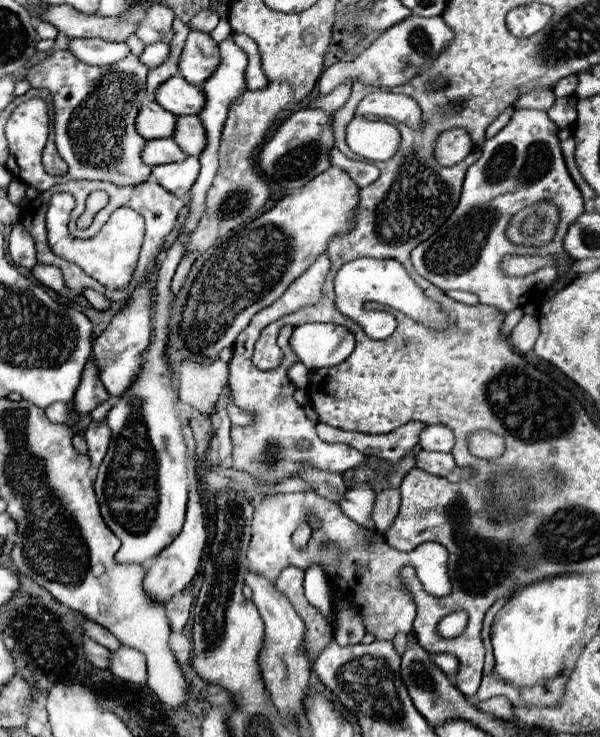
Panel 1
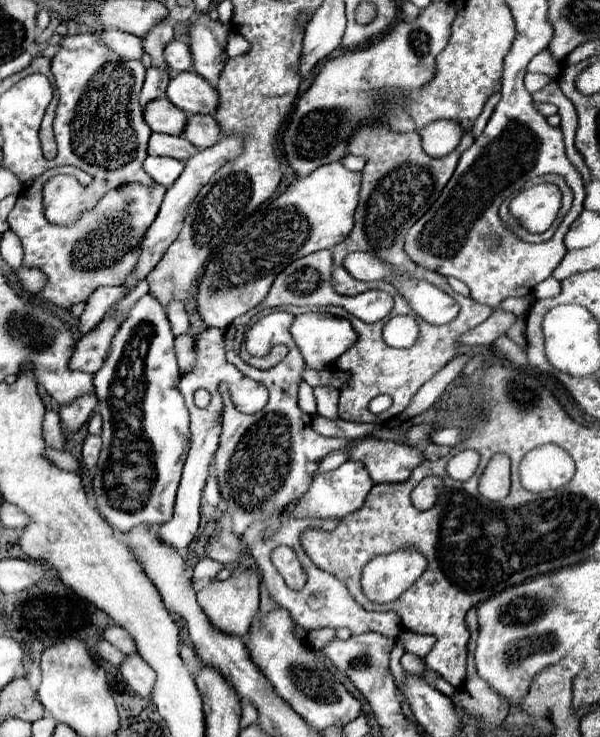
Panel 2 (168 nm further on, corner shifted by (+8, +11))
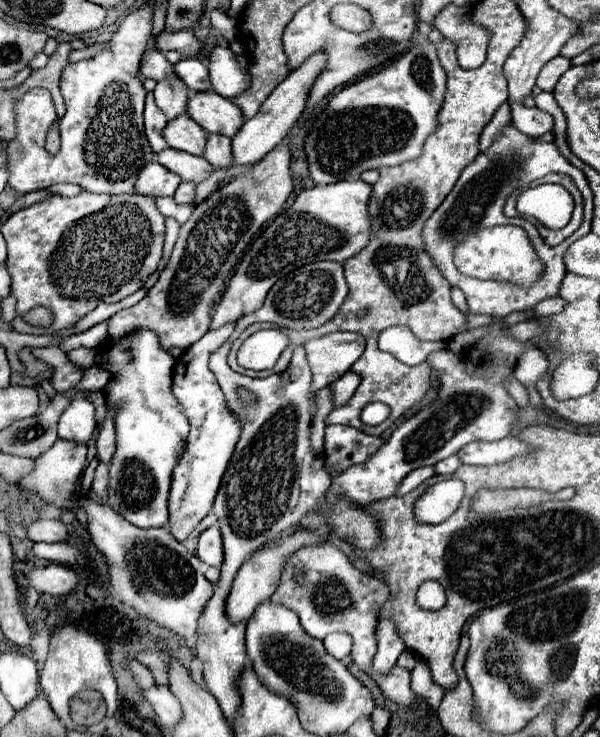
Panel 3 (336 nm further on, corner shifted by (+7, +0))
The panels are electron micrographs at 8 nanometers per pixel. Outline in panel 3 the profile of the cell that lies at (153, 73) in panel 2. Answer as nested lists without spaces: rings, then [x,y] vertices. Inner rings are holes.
[[[146,94],[146,108],[144,108],[144,128],[146,128],[146,138],[152,146],[152,152],[158,154],[168,148],[168,142],[162,136],[162,130],[166,126],[166,116],[162,116],[162,110],[156,106],[154,96]]]

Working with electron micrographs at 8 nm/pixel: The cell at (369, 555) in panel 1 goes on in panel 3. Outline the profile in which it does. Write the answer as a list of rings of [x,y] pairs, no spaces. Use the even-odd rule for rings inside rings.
[[[322,544],[322,546],[306,546],[304,550],[298,550],[288,558],[280,586],[270,600],[294,610],[300,618],[302,628],[314,638],[322,640],[332,632],[350,634],[354,638],[354,648],[352,648],[354,662],[374,678],[374,682],[382,688],[388,700],[410,706],[416,702],[416,694],[410,690],[408,670],[400,666],[394,666],[394,670],[390,670],[388,674],[376,674],[372,670],[372,658],[376,654],[376,622],[378,622],[376,616],[388,598],[390,598],[390,588],[382,580],[356,570],[350,564],[350,560],[332,544]],[[296,566],[302,566],[302,582],[296,582],[294,576]]]

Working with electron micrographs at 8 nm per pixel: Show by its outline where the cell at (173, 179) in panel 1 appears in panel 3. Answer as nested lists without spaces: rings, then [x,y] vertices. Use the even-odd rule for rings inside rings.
[[[158,162],[146,164],[134,182],[134,190],[144,196],[172,196],[180,184],[180,176]]]

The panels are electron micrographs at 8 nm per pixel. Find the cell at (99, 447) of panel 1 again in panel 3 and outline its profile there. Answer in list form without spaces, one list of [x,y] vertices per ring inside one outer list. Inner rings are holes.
[[[100,462],[98,468],[96,468],[94,482],[92,482],[92,494],[98,500],[106,500],[108,498],[108,466],[104,462]]]

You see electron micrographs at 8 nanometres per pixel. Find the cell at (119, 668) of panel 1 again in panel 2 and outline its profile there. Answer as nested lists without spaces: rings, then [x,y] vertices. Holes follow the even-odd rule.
[[[131,653],[131,655],[127,655],[123,659],[123,663],[119,667],[119,673],[123,675],[123,679],[127,681],[127,685],[135,693],[139,693],[143,697],[149,697],[153,681],[155,681],[155,673],[153,673],[153,669],[137,653]]]

